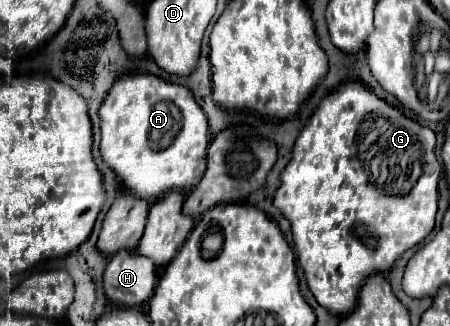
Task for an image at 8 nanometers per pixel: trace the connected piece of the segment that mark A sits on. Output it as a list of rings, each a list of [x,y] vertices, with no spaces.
[[[149,74],[121,76],[111,86],[105,102],[101,104],[99,116],[101,116],[101,142],[99,142],[101,158],[115,172],[121,186],[135,194],[137,198],[157,202],[157,198],[163,198],[171,190],[191,192],[203,178],[207,148],[211,140],[207,130],[207,116],[203,114],[193,94],[185,86],[175,86]]]

